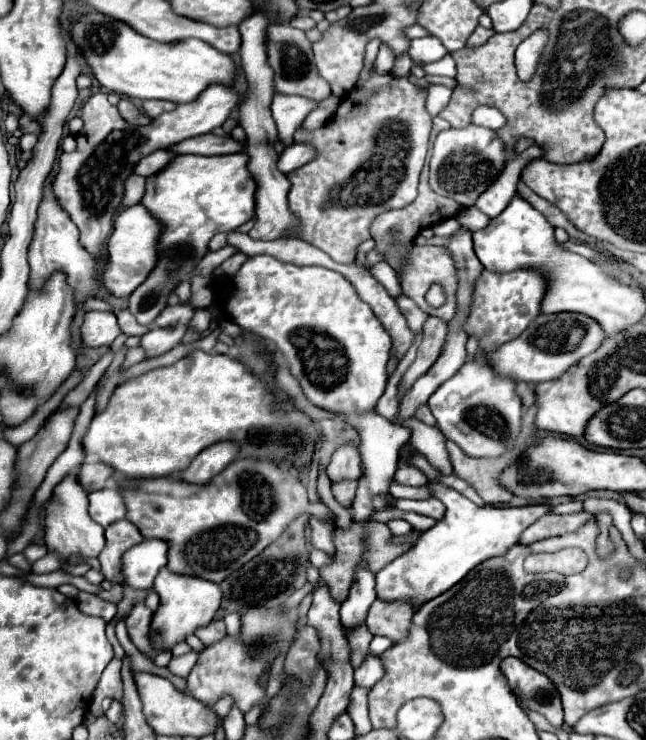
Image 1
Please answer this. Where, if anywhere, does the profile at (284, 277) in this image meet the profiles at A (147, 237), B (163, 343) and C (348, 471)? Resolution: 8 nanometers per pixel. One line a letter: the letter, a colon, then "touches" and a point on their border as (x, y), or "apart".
A: apart
B: apart
C: touches (361, 461)

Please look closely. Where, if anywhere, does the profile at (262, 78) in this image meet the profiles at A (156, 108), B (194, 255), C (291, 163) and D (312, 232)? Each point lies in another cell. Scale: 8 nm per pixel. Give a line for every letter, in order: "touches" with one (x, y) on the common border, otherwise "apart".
A: apart
B: touches (253, 179)
C: touches (279, 168)
D: touches (287, 202)

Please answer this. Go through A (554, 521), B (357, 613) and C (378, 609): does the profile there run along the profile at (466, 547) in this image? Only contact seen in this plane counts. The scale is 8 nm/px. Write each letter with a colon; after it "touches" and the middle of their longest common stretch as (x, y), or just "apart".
A: touches (528, 525)
B: touches (374, 586)
C: touches (397, 600)

